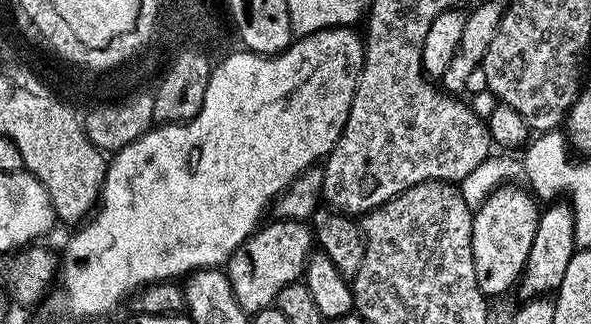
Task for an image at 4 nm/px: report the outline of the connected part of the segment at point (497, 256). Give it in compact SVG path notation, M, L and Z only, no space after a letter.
M518 184L498 186L487 196L483 206L474 211L472 260L476 268L476 284L482 294L493 296L515 289L526 266L528 252L532 252L539 213L540 206L534 195Z

